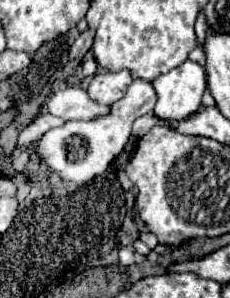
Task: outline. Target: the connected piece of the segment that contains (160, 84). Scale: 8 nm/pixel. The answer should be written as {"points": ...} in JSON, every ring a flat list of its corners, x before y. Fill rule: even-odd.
{"points":[[185,61,169,73,151,81,157,93,155,115,161,119,185,119,201,105,205,71,199,63]]}

